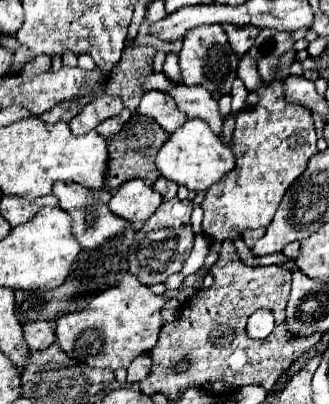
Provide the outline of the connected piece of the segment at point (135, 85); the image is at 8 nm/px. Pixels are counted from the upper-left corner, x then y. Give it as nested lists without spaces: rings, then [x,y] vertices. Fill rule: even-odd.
[[[139,45],[125,47],[121,63],[109,75],[109,83],[105,87],[105,93],[121,97],[123,105],[131,113],[137,113],[139,99],[145,93],[143,77],[149,73],[149,69],[145,69],[145,65],[153,63],[153,55],[155,55],[153,47],[139,47]],[[139,71],[143,71],[145,75]]]

